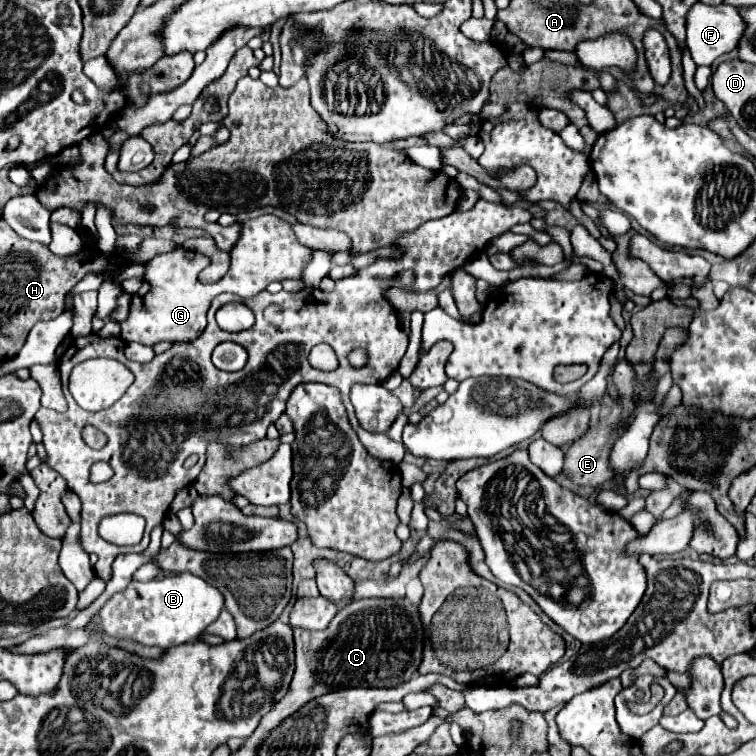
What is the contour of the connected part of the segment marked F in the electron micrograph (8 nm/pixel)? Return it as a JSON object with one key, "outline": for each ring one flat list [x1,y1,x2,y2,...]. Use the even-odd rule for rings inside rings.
{"outline":[[696,2,688,12,686,44,696,64,710,66,718,56,734,50,736,42,740,42,740,34,744,34,744,18,740,18,740,8,736,6,728,6,728,4,706,6,702,2]]}

